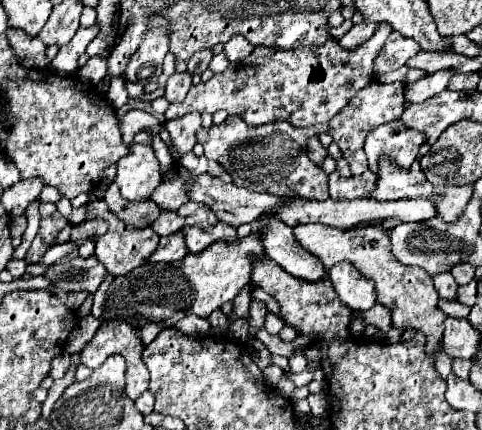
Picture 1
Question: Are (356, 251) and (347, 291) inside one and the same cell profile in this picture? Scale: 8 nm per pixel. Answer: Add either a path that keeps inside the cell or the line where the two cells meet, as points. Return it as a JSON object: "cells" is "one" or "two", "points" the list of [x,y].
{"cells":"two","points":[[327,270],[331,269],[336,263],[349,261],[360,270],[360,273],[365,278],[371,279],[375,283],[377,300]]}

